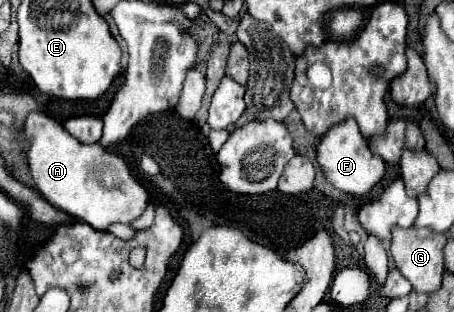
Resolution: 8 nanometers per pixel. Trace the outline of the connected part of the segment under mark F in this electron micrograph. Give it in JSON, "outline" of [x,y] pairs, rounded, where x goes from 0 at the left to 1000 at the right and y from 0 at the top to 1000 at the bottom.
{"outline":[[[760,381],[760,388],[733,401],[711,439],[703,439],[698,516],[707,529],[716,574],[733,599],[742,599],[769,625],[782,625],[782,631],[808,625],[848,561],[848,522],[839,516],[839,503],[817,490],[808,446],[791,420],[791,401],[773,381]]]}

